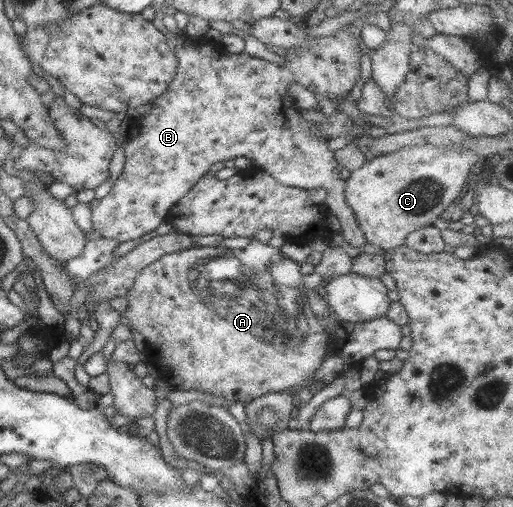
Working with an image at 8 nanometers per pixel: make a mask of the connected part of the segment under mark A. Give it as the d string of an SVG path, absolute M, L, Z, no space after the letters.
M257 240L250 241L241 249L231 249L217 244L215 247L197 246L187 250L175 251L160 256L155 262L148 264L139 271L131 288L127 289L124 298L127 301L125 311L120 313L119 324L135 330L144 339L145 352L153 364L157 366L158 376L169 384L170 388L178 390L197 390L212 395L221 396L227 400L249 402L267 392L285 392L290 386L303 388L315 384L319 380L314 377L315 370L319 369L326 354L325 328L317 322L307 302L301 282L302 274L299 273L299 264L289 260L277 247L262 244Z

